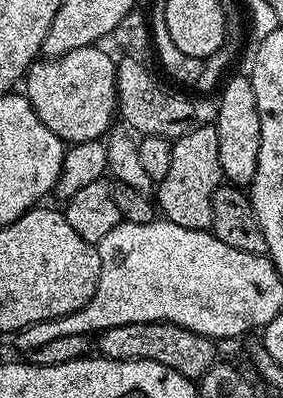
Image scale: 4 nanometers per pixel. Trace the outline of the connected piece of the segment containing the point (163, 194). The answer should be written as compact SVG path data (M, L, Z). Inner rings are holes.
M194 124L182 137L176 138L172 142L171 167L167 170L167 175L155 189L155 205L163 212L164 220L171 223L179 223L179 227L188 229L208 230L211 226L211 205L213 203L213 193L223 183L221 175L221 164L219 163L219 135L216 124L209 125Z

